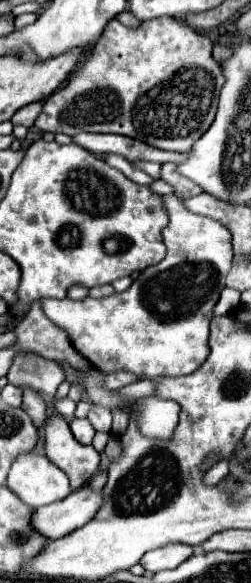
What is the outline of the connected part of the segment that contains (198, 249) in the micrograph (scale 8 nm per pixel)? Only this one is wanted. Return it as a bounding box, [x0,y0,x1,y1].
[42,195,232,379]

